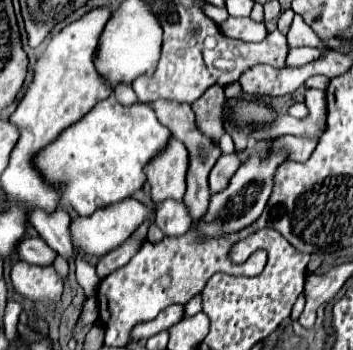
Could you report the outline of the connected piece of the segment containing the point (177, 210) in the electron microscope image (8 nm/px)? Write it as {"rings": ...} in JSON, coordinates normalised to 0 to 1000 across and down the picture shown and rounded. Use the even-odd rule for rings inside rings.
{"rings":[[[473,569],[450,586],[439,609],[439,643],[467,666],[467,671],[518,671],[541,654],[547,620],[535,614],[535,597],[518,574]]]}

